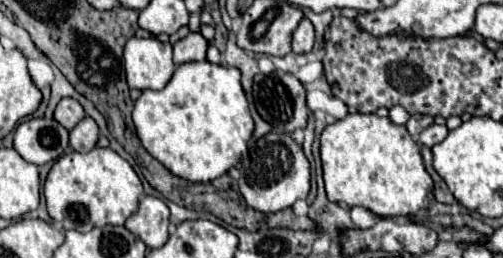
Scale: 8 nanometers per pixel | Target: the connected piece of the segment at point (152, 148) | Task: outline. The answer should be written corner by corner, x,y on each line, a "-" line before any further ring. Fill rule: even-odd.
209,61
183,63
175,69
171,81
163,89
159,91
145,89
141,97
135,101
133,123
143,147
157,161
161,161
173,175
193,183
213,181
227,173
229,167
237,165
253,133
253,117
249,113
249,103
241,87
241,71
235,67
215,65

